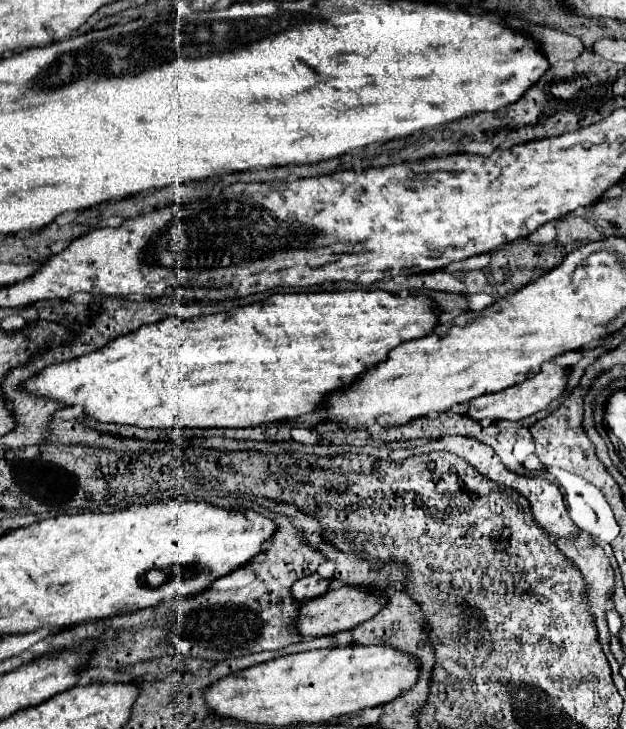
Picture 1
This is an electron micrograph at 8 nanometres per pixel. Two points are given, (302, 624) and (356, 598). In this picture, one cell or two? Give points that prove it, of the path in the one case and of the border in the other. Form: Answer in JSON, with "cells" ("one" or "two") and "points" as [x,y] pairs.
{"cells":"one","points":[[308,627],[354,604]]}

